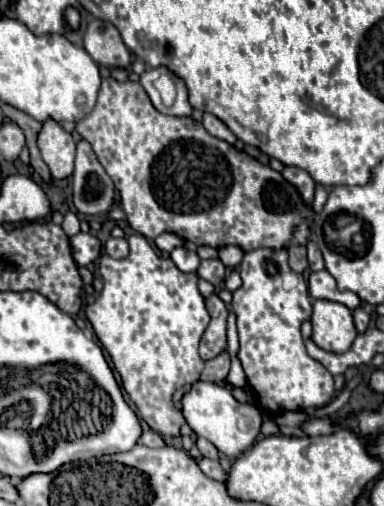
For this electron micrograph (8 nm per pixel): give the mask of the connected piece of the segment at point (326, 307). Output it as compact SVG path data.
M313 300L313 342L327 352L347 352L357 338L353 314L347 306L331 300Z

